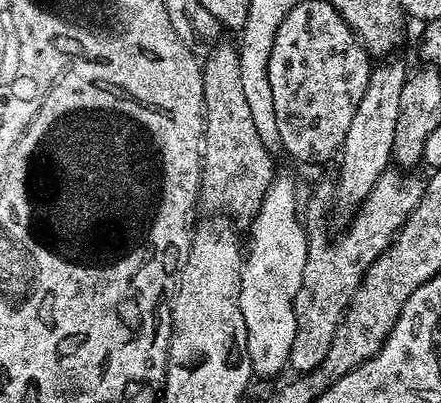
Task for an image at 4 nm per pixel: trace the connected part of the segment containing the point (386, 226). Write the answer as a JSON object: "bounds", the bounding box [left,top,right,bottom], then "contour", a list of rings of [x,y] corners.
{"bounds":[288,168,424,374],"contour":[[[387,168],[380,178],[374,182],[374,187],[370,192],[368,192],[366,198],[357,204],[356,209],[354,210],[356,211],[354,214],[354,219],[351,220],[350,227],[348,227],[343,234],[336,235],[335,238],[330,235],[330,226],[326,223],[326,217],[330,214],[330,194],[332,198],[331,187],[330,190],[326,186],[316,187],[314,190],[314,195],[307,200],[306,206],[304,202],[304,225],[306,228],[306,243],[308,244],[308,260],[304,264],[304,280],[300,280],[300,292],[296,292],[296,300],[294,301],[294,311],[296,312],[296,338],[292,340],[292,350],[290,352],[290,361],[288,363],[291,371],[294,369],[294,372],[297,372],[298,374],[306,374],[309,370],[314,370],[317,368],[318,365],[320,365],[324,360],[324,356],[328,356],[328,352],[332,348],[332,336],[336,336],[336,328],[342,322],[343,316],[346,315],[346,310],[350,307],[352,296],[360,288],[360,284],[364,280],[364,276],[368,272],[368,268],[372,268],[374,261],[377,260],[377,258],[394,243],[394,237],[402,231],[402,226],[408,220],[408,216],[416,208],[416,204],[420,204],[420,200],[422,199],[422,191],[424,189],[423,179],[406,179],[401,173],[405,174],[401,169]]]}

